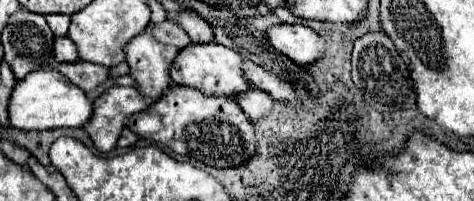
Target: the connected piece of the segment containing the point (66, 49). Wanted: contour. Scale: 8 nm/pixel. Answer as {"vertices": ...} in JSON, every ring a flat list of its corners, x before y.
{"vertices":[[55,37,55,59,57,61,63,61,63,63,73,63,73,61,79,61,79,55,77,55,77,49,75,49,75,43,69,39,69,37]]}

